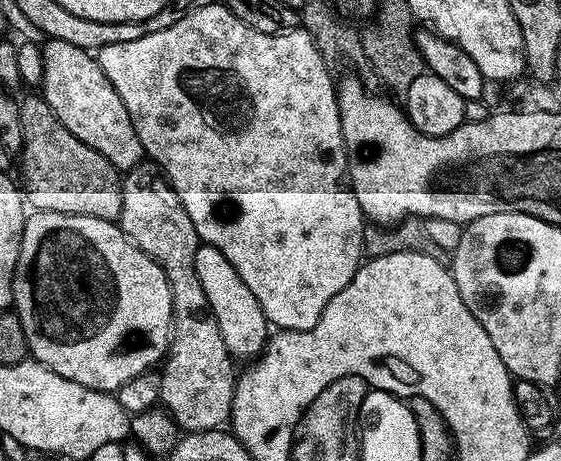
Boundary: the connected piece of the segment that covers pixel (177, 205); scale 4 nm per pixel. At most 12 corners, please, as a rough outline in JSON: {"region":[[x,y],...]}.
{"region":[[150,164],[117,224],[159,264],[171,337],[159,401],[180,430],[226,426],[237,369],[207,307],[201,242]]}

